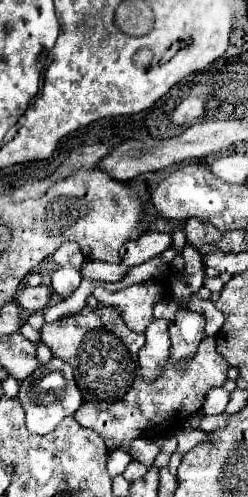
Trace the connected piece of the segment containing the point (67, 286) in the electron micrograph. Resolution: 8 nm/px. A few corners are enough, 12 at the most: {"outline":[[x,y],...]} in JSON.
{"outline":[[59,267],[51,275],[53,291],[67,299],[81,283],[73,267]]}

